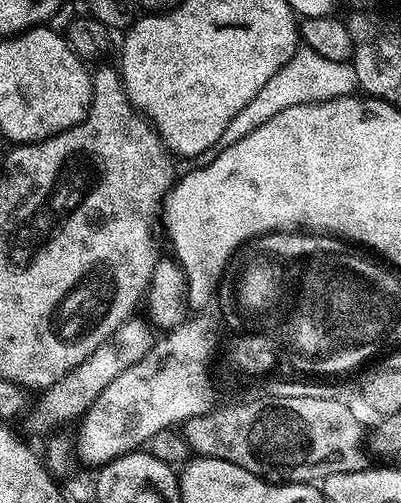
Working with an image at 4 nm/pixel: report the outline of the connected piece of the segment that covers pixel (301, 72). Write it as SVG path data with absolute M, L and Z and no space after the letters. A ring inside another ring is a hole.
M301 46L288 61L283 63L278 69L278 73L274 73L274 77L270 77L270 81L266 81L266 85L262 85L262 89L258 89L258 94L234 116L234 121L230 121L230 125L226 125L226 129L220 134L218 141L214 141L214 145L210 145L210 149L198 153L191 159L191 166L198 168L210 165L210 161L214 161L214 157L218 157L218 153L226 153L226 149L230 149L230 145L238 145L238 141L242 141L242 137L254 133L254 129L258 129L258 125L266 125L266 121L270 121L270 117L278 117L278 113L282 113L282 109L294 109L298 105L337 99L343 95L353 94L357 87L356 74L351 62L330 61L328 58L320 56L319 53L314 53L308 47Z

